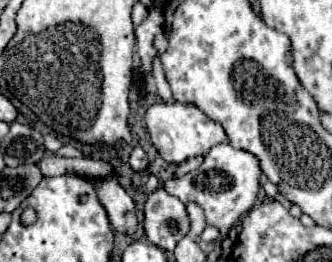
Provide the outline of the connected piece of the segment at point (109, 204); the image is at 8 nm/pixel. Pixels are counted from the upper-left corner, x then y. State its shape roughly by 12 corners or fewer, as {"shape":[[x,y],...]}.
{"shape":[[116,177],[96,179],[94,189],[118,233],[134,233],[134,201]]}

